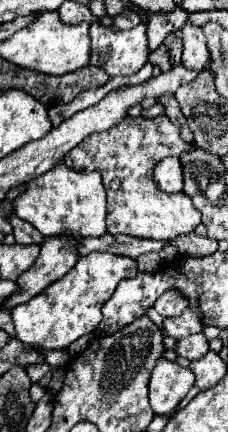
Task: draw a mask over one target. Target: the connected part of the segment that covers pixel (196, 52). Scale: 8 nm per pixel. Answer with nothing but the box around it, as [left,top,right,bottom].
[182,25,210,71]

